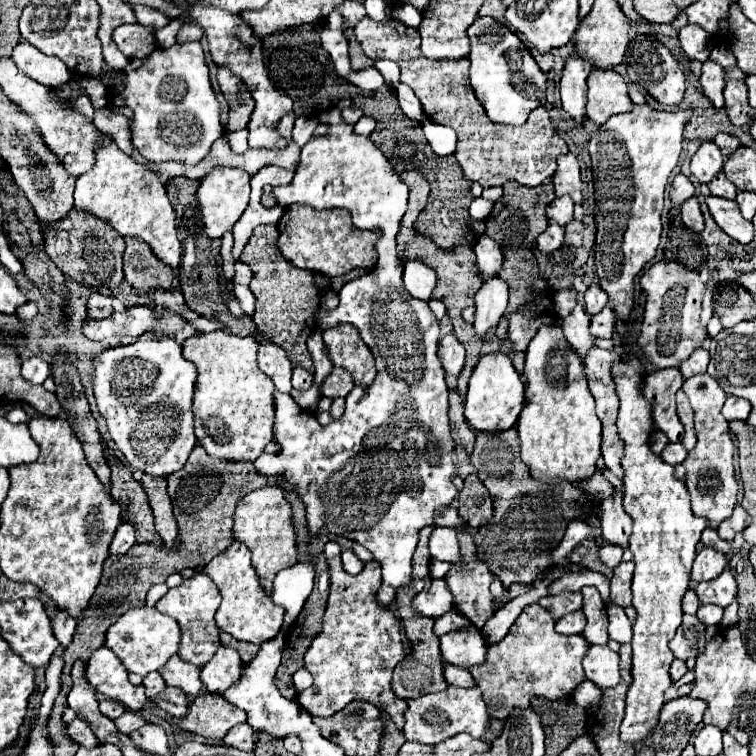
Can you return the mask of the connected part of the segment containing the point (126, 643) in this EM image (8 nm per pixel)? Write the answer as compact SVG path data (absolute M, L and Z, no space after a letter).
M150 606L130 608L126 614L118 618L116 624L110 626L106 634L106 646L120 658L120 662L126 666L128 672L134 672L140 676L160 670L168 662L170 654L178 652L178 642L180 642L178 622Z

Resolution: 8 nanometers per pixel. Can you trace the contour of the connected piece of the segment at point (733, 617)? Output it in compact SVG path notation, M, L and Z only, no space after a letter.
M732 602L732 604L724 610L724 618L722 618L719 627L727 628L728 626L734 626L736 622L738 622L738 602Z

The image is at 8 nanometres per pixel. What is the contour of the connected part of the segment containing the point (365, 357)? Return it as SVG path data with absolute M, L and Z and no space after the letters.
M340 324L336 328L324 330L322 336L328 346L330 360L334 362L334 366L346 368L354 376L354 384L368 386L374 380L374 356L370 348L362 342L354 326Z

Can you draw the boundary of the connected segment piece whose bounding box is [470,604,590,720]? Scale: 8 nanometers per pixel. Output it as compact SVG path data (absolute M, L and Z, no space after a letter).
M530 604L522 610L518 620L510 626L510 632L504 640L490 644L486 652L486 662L474 666L470 674L478 682L478 688L484 694L490 718L506 720L516 708L530 708L532 698L558 700L568 696L574 686L584 680L582 658L590 644L584 636L562 636L555 630L556 621L550 612L540 604Z

